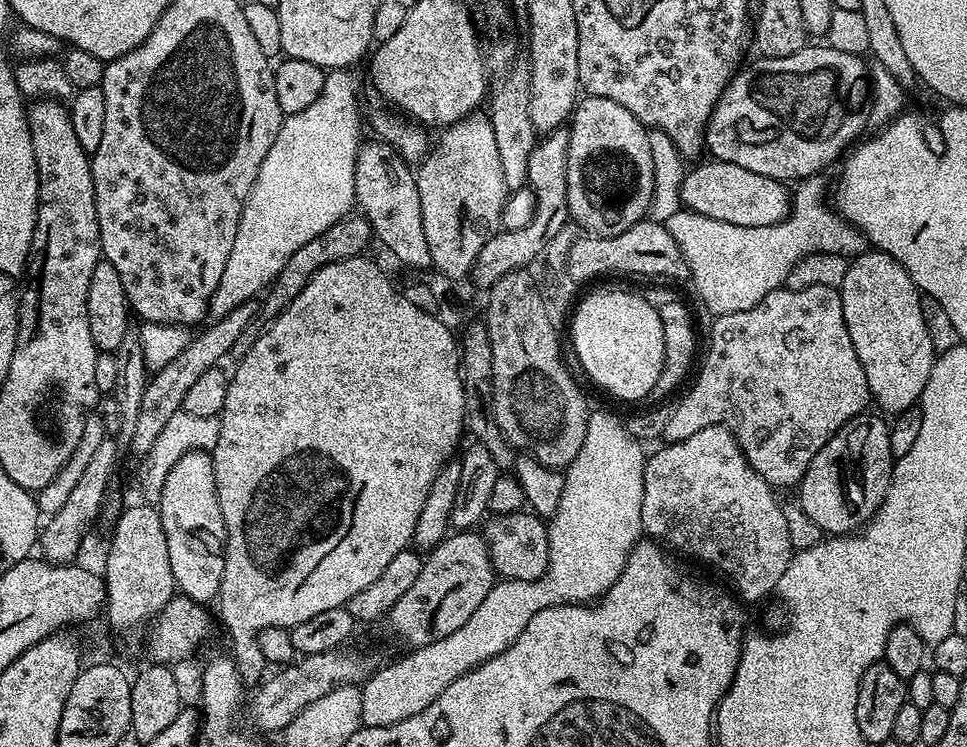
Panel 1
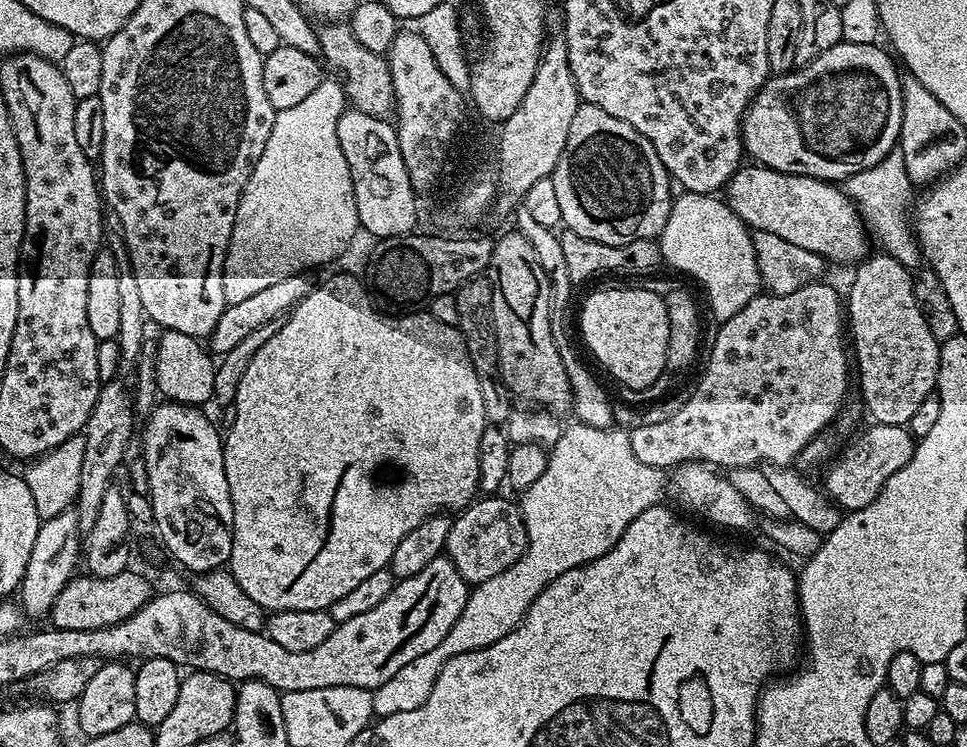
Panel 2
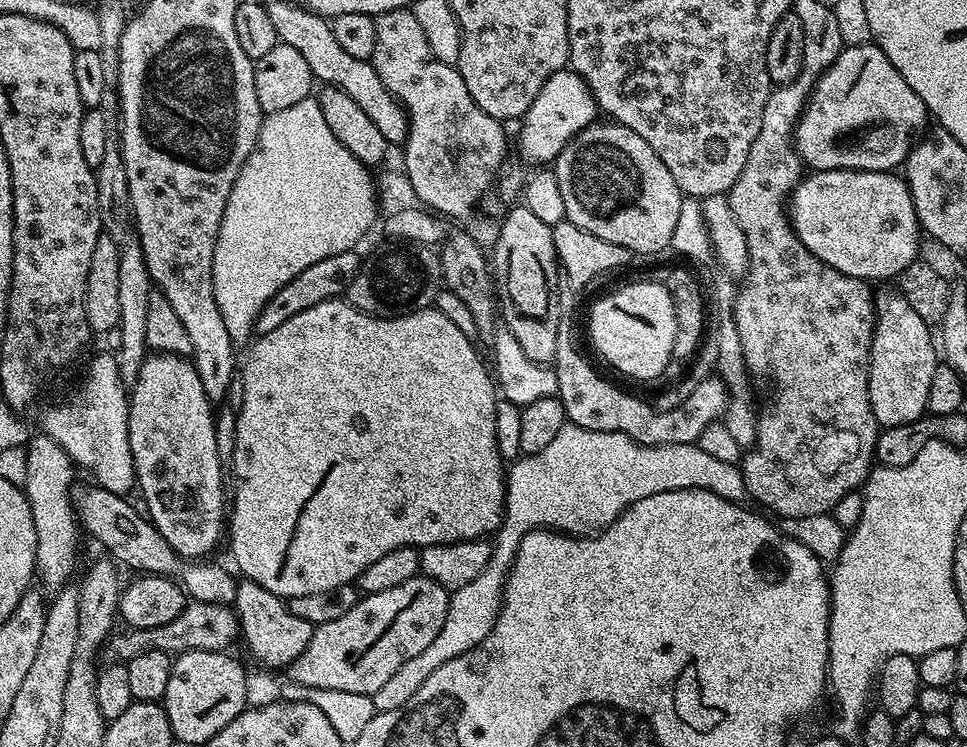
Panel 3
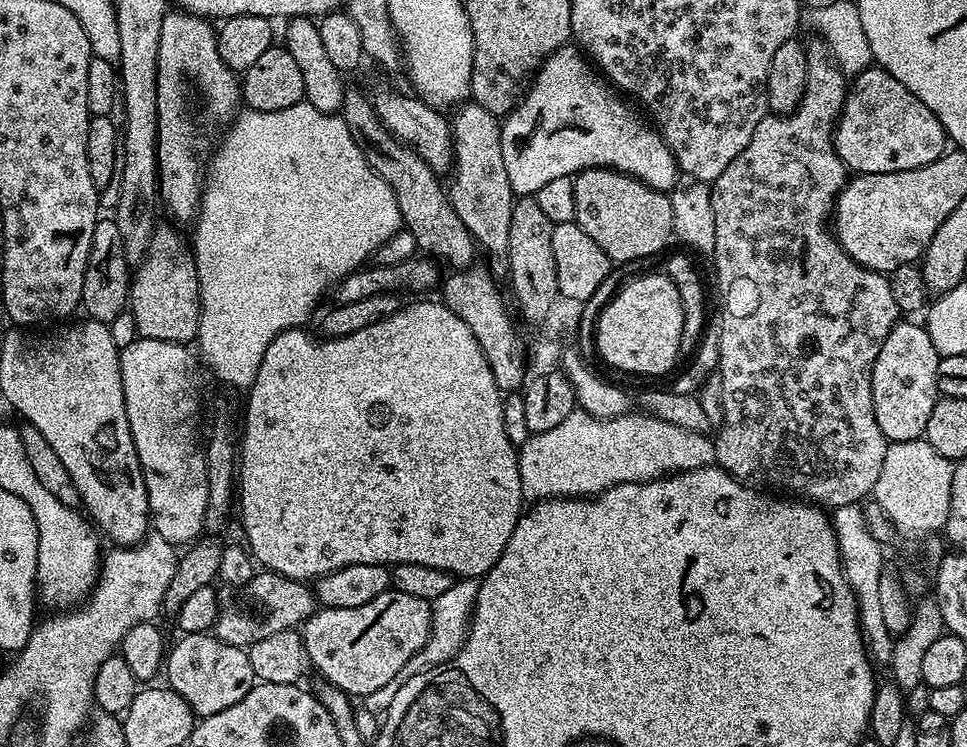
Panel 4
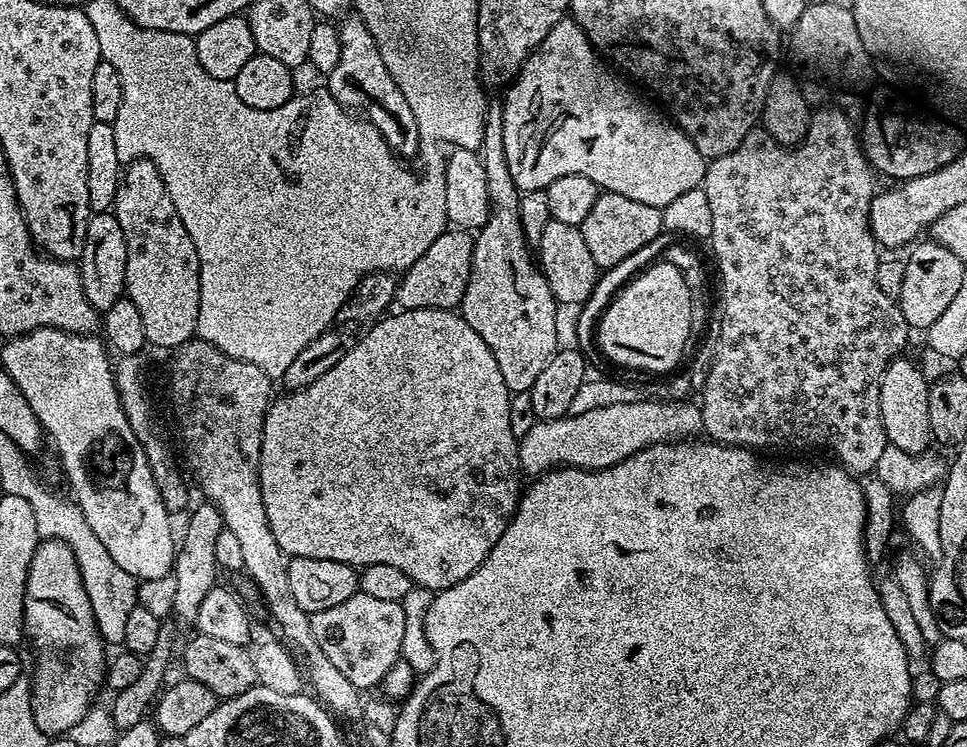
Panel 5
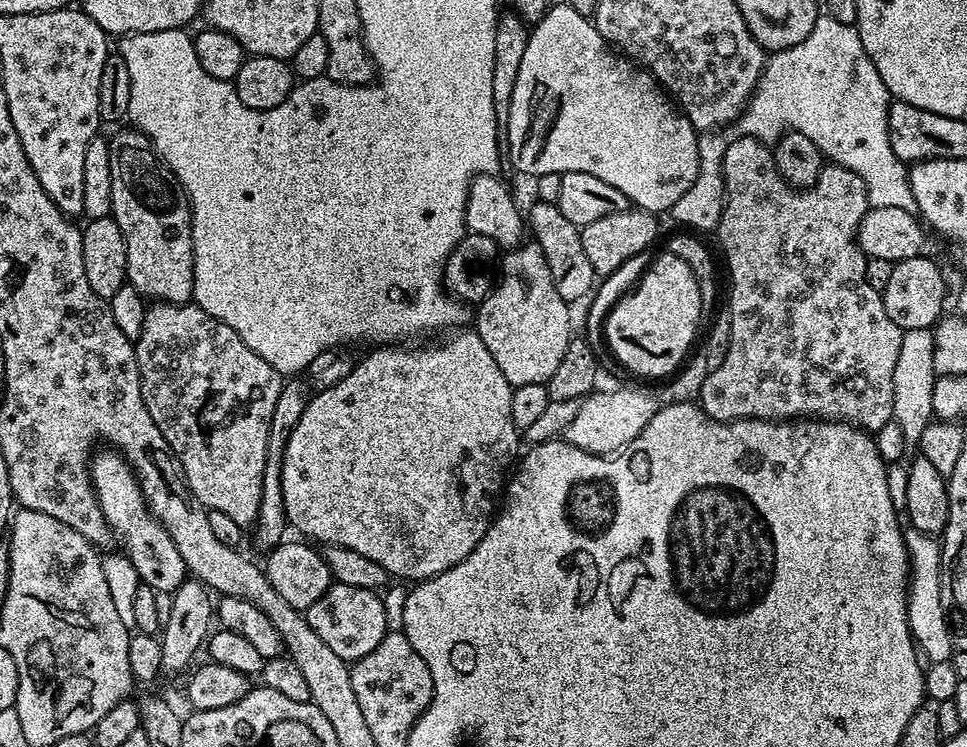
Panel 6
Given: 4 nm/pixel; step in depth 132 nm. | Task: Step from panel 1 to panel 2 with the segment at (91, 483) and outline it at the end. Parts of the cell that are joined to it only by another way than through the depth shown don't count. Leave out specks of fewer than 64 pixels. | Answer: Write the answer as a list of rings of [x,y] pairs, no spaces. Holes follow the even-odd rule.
[[[75,511],[63,512],[41,523],[38,538],[34,538],[34,550],[30,550],[30,562],[26,562],[26,574],[18,589],[18,603],[25,617],[47,617],[51,613],[58,594],[62,594],[73,576],[77,575],[81,550],[82,533]]]

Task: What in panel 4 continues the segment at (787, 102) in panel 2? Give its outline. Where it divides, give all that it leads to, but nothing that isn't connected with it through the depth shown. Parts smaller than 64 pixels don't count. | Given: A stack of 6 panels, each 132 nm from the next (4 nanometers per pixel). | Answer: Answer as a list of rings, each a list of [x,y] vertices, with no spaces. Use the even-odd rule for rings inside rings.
[[[879,66],[856,74],[854,82],[856,88],[855,84],[849,87],[832,134],[832,144],[845,169],[860,174],[890,174],[926,166],[944,155],[946,137],[942,122],[934,118],[922,101],[914,98],[911,88],[902,86],[898,78]]]

